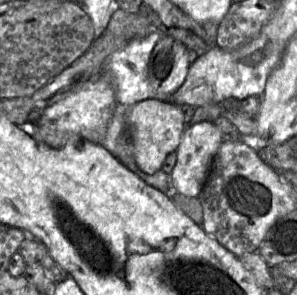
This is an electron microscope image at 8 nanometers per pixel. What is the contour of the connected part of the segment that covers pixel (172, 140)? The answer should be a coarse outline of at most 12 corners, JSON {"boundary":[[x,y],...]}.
{"boundary":[[149,98],[129,108],[138,168],[153,174],[185,130],[180,107]]}

